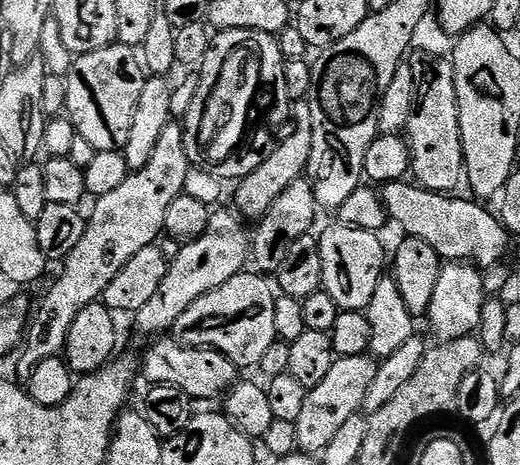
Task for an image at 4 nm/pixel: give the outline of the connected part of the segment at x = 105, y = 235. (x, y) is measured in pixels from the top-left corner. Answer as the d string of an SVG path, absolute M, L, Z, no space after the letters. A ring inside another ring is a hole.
M172 121L161 133L161 141L157 141L157 150L145 169L128 173L121 186L113 189L113 193L105 193L94 200L95 208L86 216L87 228L81 241L61 260L63 267L55 284L43 295L39 308L30 312L27 320L27 334L18 348L20 380L26 381L46 359L58 359L66 352L69 329L73 329L73 321L85 305L102 300L105 289L109 289L109 281L121 273L121 269L141 249L154 247L159 236L164 234L165 212L173 205L175 198L183 194L185 173L192 167L185 153L185 137L183 124Z

